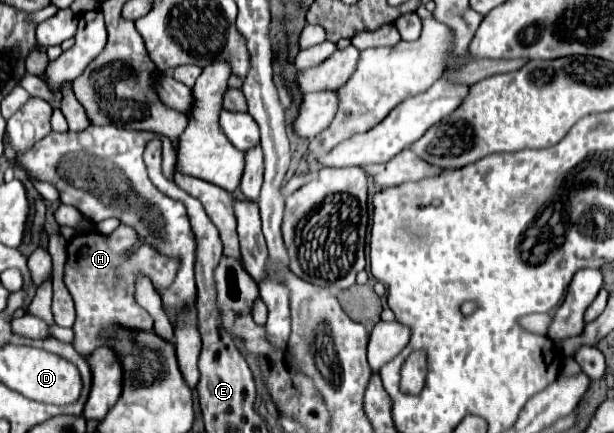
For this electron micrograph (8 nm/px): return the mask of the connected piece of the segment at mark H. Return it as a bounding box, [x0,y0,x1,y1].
[64,225,178,355]

